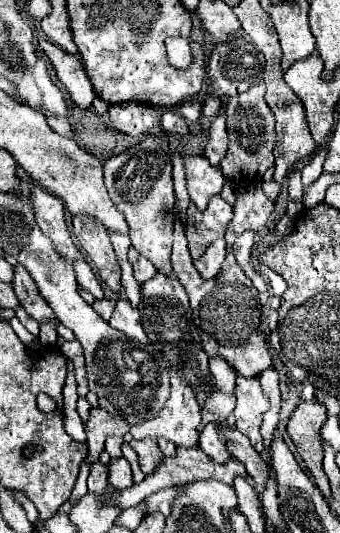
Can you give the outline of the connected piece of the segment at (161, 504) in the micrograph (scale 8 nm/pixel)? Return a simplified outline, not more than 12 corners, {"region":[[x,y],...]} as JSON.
{"region":[[162,489],[146,499],[148,513],[168,517],[178,489]]}

